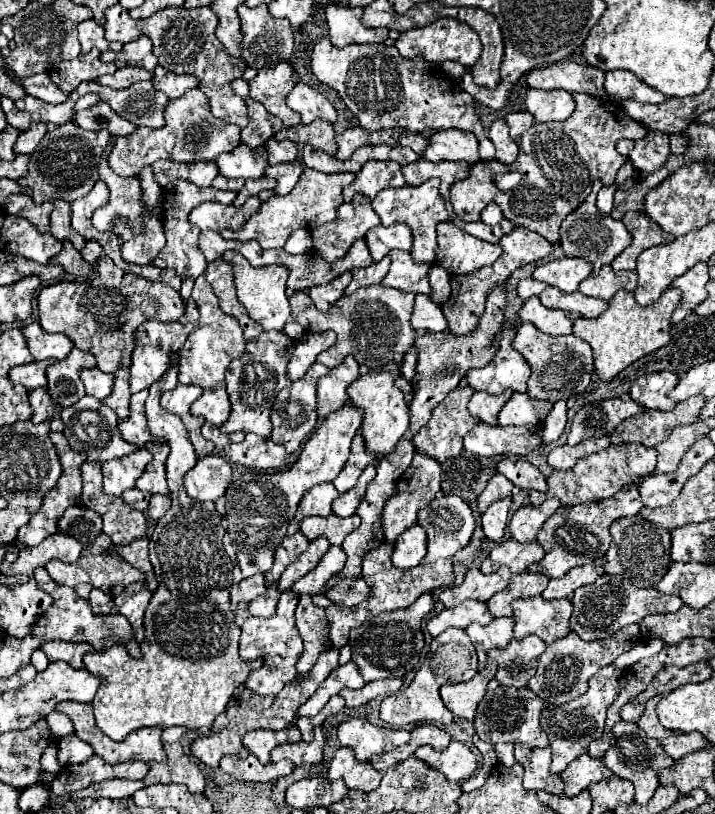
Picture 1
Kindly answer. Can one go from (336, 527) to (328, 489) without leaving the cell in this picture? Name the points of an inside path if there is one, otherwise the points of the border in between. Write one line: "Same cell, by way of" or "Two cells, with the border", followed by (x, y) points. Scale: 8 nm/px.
Two cells, with the border (300, 529), (300, 522), (302, 522), (302, 520), (306, 516), (329, 516), (332, 513)

